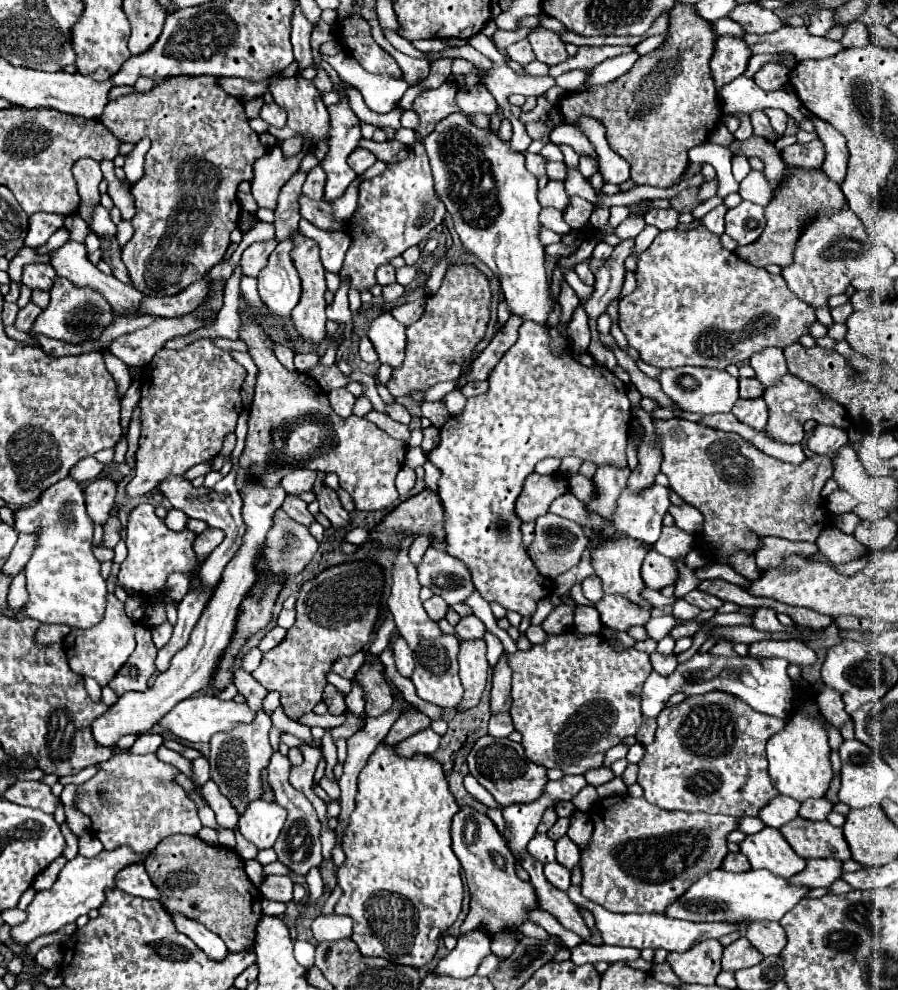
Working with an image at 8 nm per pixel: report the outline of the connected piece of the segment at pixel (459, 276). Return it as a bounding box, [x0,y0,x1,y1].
[386,265,492,399]

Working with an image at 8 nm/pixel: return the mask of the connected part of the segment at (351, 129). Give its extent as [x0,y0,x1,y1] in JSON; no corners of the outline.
[320,97,362,201]

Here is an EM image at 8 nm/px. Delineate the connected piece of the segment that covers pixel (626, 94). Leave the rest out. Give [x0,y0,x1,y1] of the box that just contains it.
[558,5,722,189]

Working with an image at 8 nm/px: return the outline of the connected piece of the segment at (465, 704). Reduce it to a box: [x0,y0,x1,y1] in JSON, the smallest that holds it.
[456,641,488,711]

